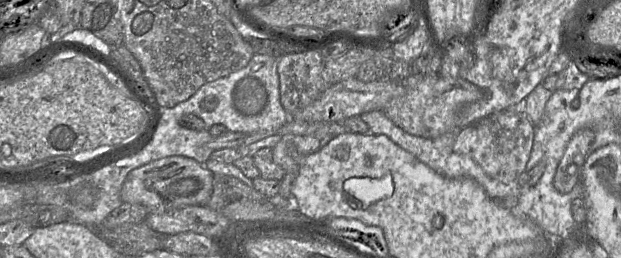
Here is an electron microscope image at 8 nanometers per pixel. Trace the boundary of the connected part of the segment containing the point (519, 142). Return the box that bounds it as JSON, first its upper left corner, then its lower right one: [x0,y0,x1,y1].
[453,108,535,183]

